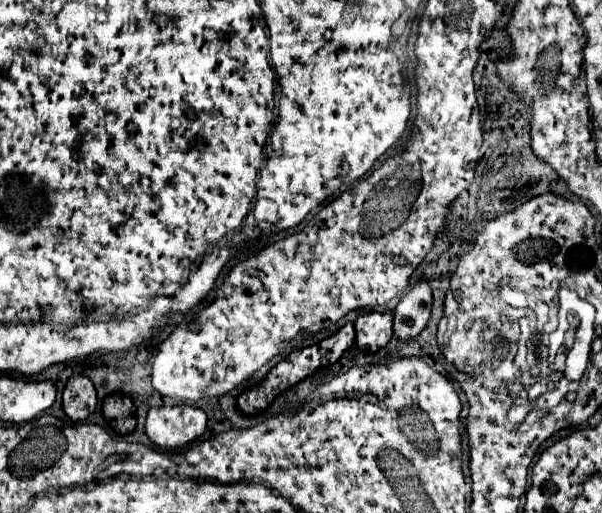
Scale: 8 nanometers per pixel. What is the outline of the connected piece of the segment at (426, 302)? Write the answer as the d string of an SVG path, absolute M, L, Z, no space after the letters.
M423 279L409 293L405 293L395 309L395 337L401 341L409 341L417 337L429 321L431 315L431 285Z

